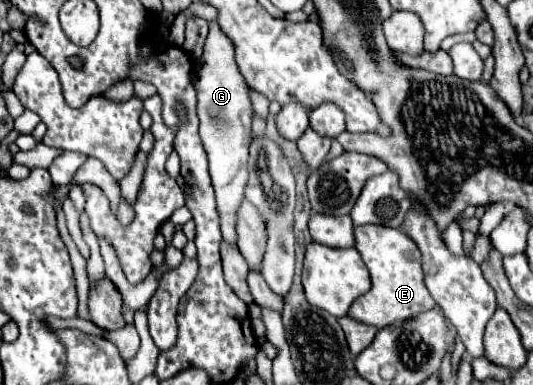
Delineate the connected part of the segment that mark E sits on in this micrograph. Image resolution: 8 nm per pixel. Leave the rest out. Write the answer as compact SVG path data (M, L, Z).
M363 225L355 227L355 249L361 253L373 285L367 293L363 293L351 303L347 313L351 319L381 329L385 325L391 325L395 321L405 321L413 315L419 315L435 307L433 297L429 295L423 283L421 253L417 251L413 239L403 235L399 229Z

